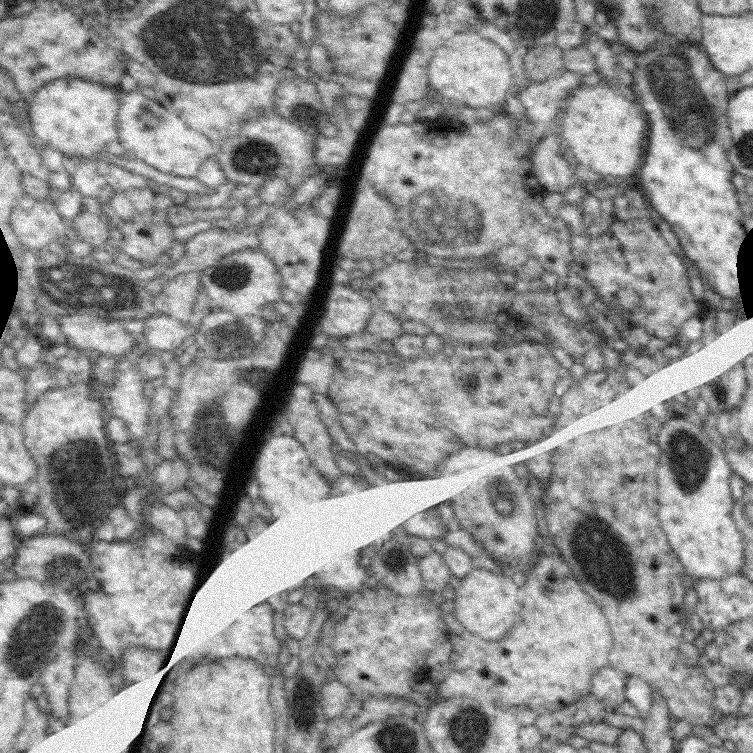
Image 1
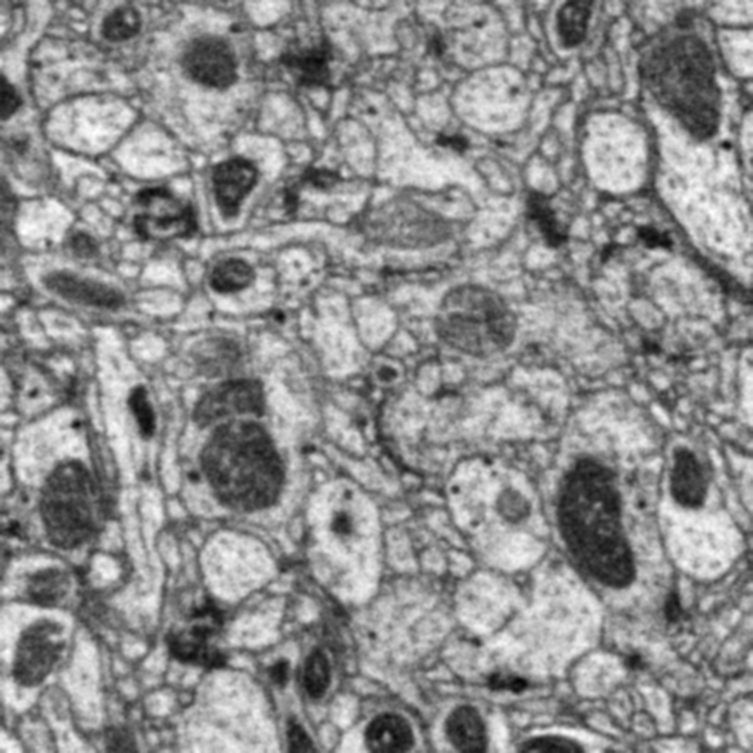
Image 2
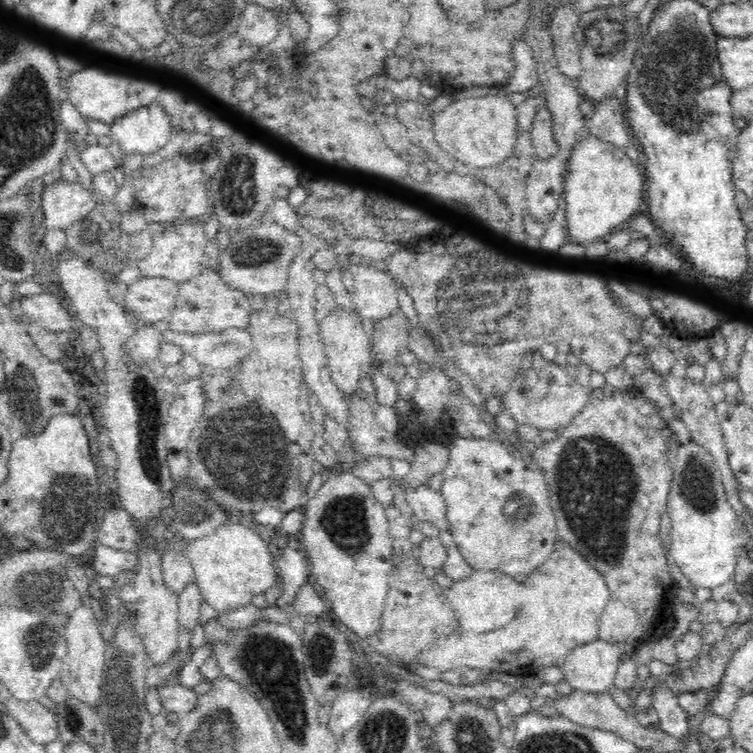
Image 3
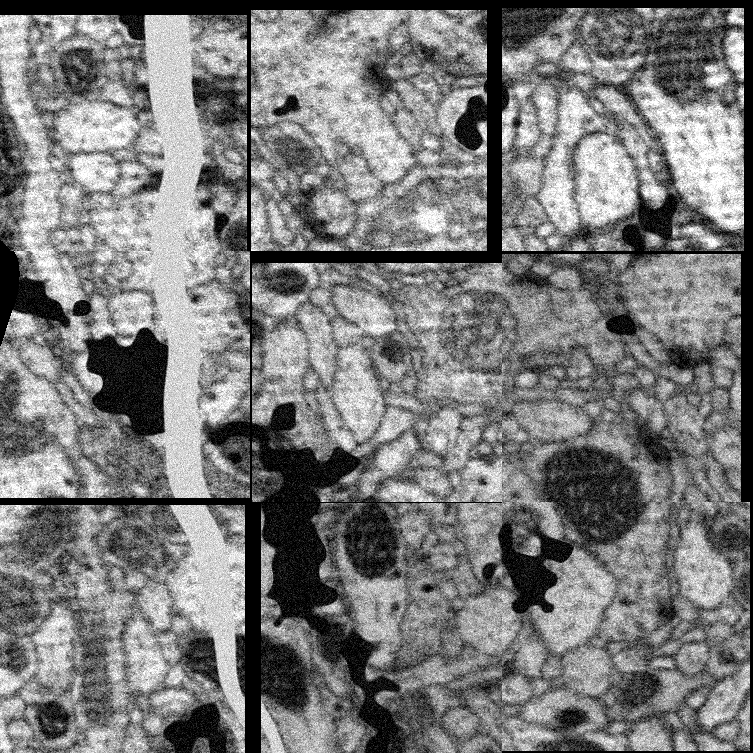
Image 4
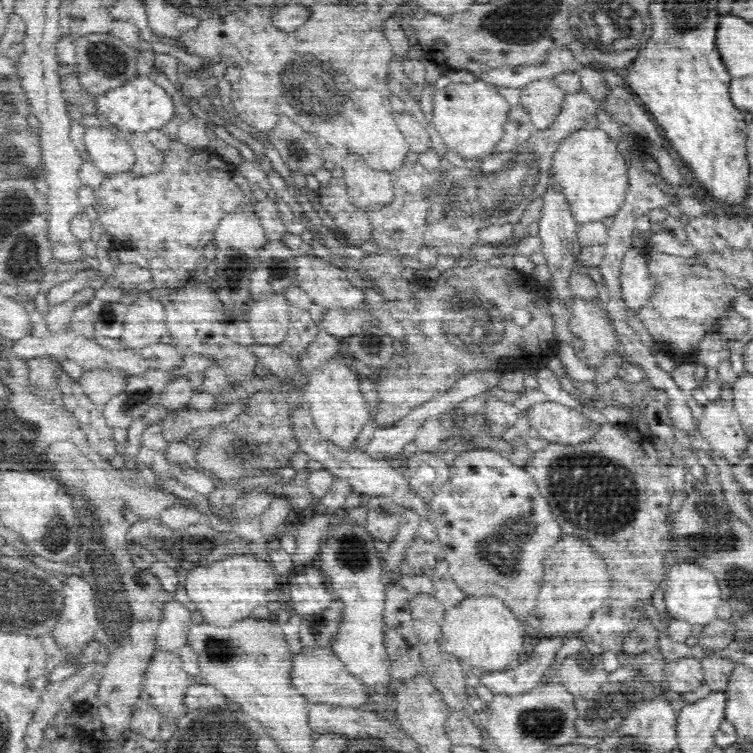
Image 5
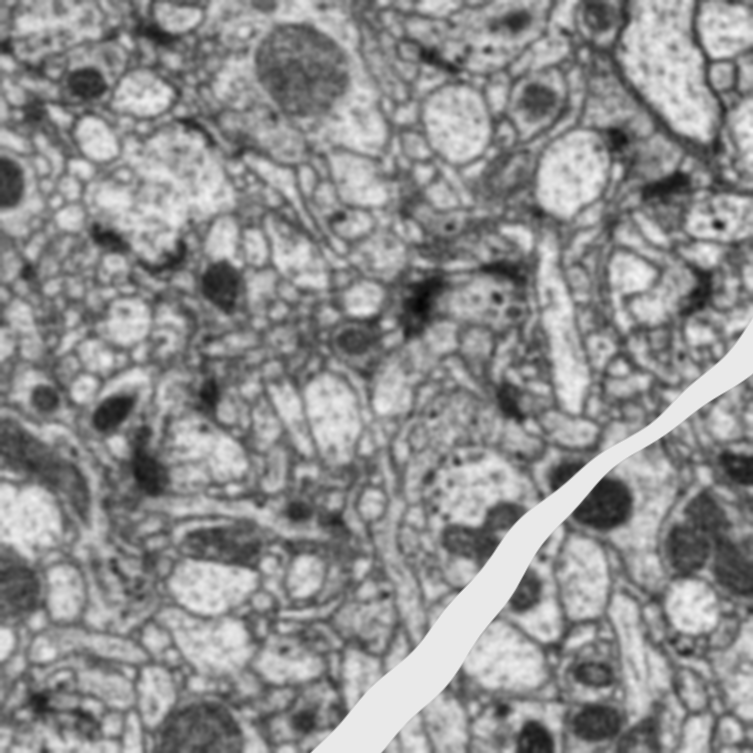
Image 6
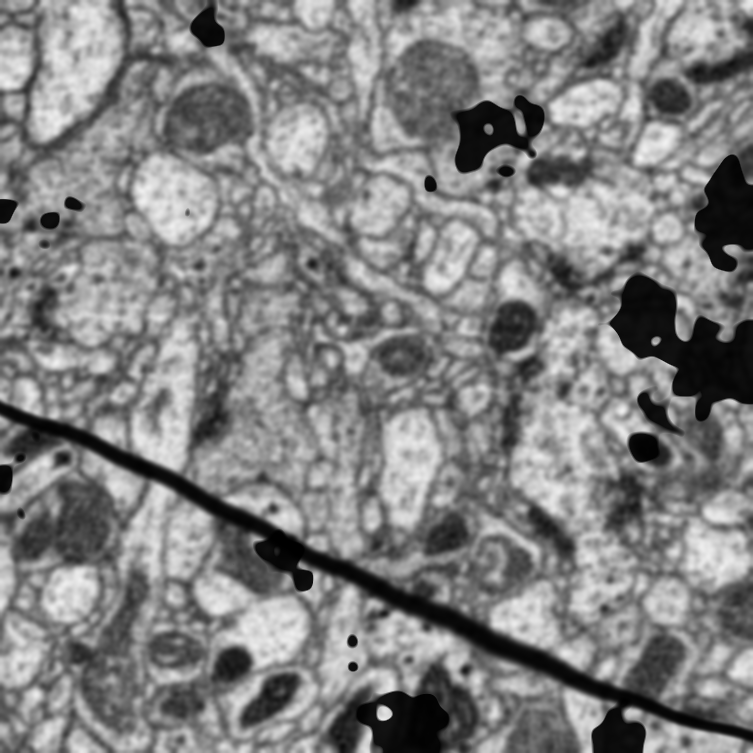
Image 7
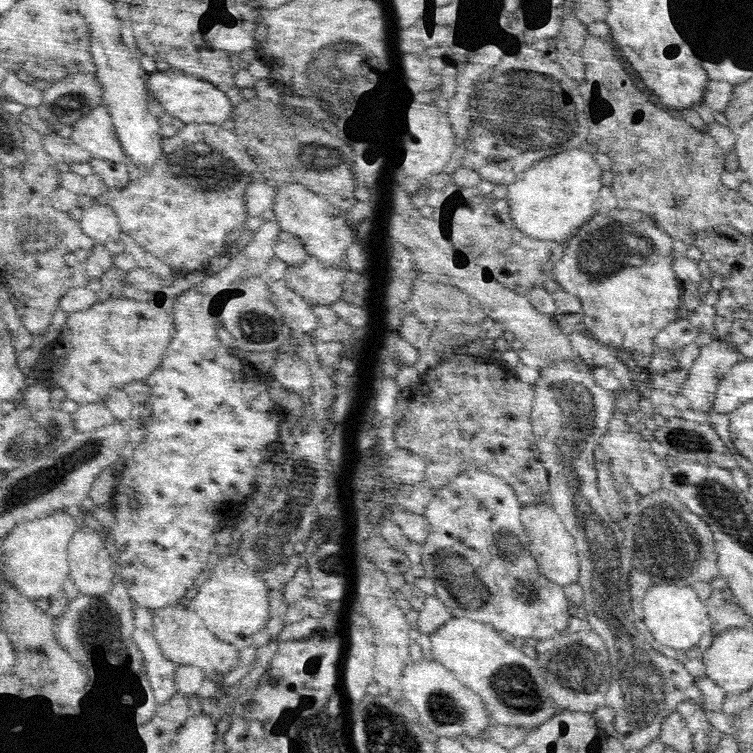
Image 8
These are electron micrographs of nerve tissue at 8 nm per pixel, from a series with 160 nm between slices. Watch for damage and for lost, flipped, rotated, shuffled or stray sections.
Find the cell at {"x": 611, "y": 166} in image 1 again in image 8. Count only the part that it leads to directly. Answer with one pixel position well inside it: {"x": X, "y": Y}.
{"x": 551, "y": 202}

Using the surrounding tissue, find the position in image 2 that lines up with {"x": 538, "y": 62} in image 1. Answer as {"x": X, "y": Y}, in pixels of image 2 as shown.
{"x": 562, "y": 82}

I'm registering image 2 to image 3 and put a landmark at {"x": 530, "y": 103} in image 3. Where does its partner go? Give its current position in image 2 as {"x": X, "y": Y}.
{"x": 538, "y": 82}

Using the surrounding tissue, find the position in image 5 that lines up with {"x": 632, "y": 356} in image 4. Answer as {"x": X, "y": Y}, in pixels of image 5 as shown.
{"x": 630, "y": 355}

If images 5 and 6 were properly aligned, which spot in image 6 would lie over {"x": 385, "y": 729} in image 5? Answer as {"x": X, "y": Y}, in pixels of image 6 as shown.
{"x": 402, "y": 746}

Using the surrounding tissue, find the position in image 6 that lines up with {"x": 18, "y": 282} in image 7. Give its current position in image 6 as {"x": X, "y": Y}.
{"x": 711, "y": 254}

